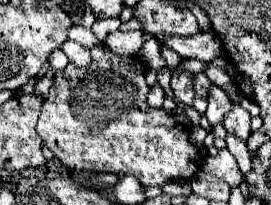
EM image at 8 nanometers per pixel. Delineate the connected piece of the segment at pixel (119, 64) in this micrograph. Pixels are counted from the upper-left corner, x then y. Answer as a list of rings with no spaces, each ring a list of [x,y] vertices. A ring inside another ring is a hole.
[[[105,45],[95,47],[95,49],[91,51],[91,59],[93,59],[93,61],[91,61],[89,67],[79,69],[79,67],[75,67],[75,65],[69,63],[63,71],[55,73],[53,85],[51,85],[51,89],[49,89],[47,99],[43,101],[41,117],[39,117],[39,121],[37,121],[37,135],[41,137],[43,145],[47,145],[47,147],[53,151],[53,155],[55,155],[65,167],[69,167],[69,169],[75,169],[75,171],[91,171],[91,173],[133,175],[133,177],[139,179],[139,183],[141,183],[143,187],[147,187],[147,185],[163,185],[165,181],[171,181],[171,179],[191,179],[191,177],[195,177],[197,171],[199,171],[199,167],[201,167],[201,153],[199,153],[199,149],[189,141],[189,131],[187,131],[179,121],[175,121],[165,109],[151,109],[151,107],[147,107],[147,99],[145,99],[145,97],[147,97],[147,93],[149,93],[149,85],[145,83],[145,65],[143,65],[137,57],[119,57],[119,55],[115,55],[113,51],[109,51]],[[83,81],[85,81],[85,93],[81,95],[79,87],[83,85]]]

